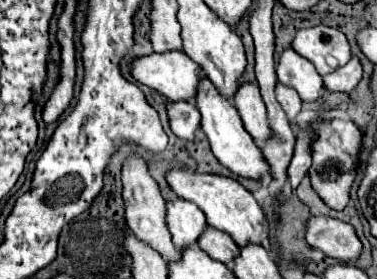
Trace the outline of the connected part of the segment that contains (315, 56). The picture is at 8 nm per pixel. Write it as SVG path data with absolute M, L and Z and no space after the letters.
M319 25L311 29L301 29L291 47L305 59L309 59L319 75L333 73L351 59L351 49L347 37L331 27Z

